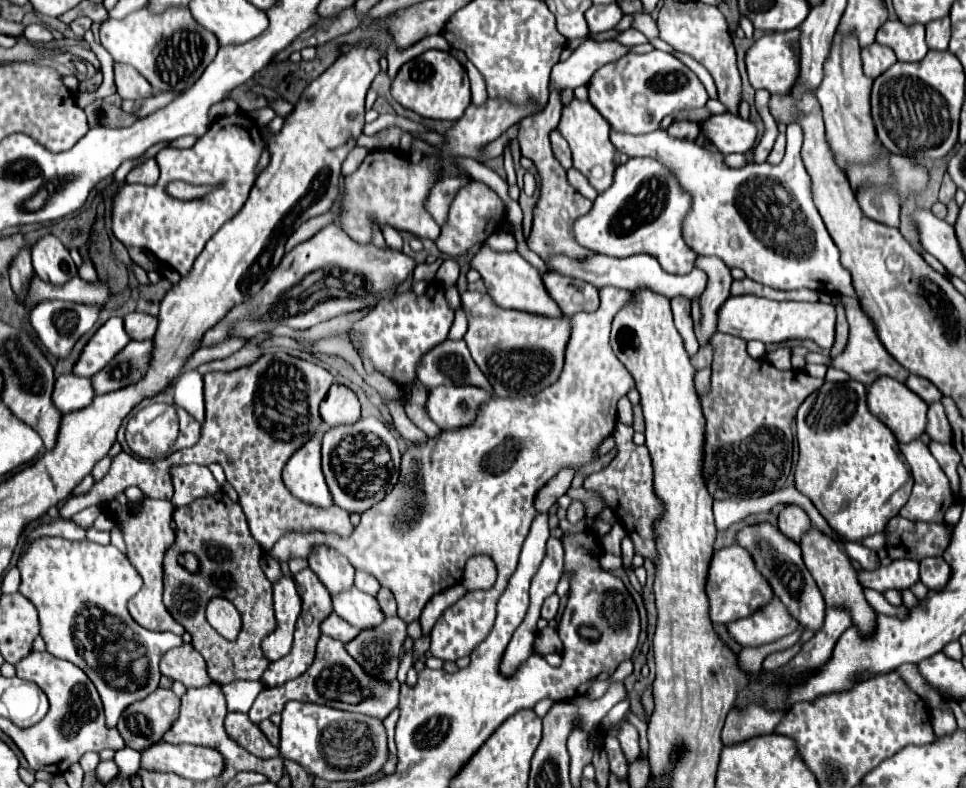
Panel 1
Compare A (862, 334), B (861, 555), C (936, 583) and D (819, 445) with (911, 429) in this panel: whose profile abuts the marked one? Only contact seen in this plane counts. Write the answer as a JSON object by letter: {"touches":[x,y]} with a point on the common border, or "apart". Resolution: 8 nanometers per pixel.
{"A":{"touches":[887,376]},"B":"apart","C":"apart","D":{"touches":[880,418]}}

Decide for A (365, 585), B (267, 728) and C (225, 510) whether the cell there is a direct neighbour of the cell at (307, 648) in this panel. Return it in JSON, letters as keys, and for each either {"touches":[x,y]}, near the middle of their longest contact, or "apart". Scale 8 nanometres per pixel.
{"A":"apart","B":"apart","C":{"touches":[265,671]}}

